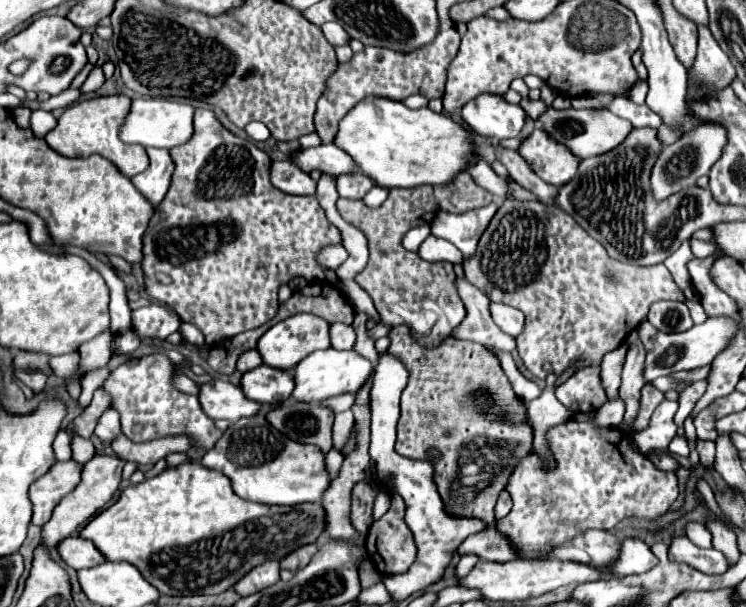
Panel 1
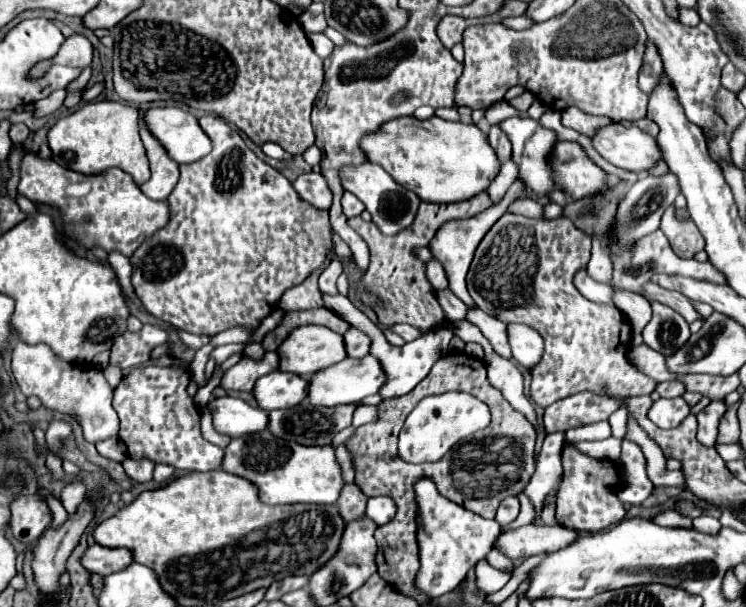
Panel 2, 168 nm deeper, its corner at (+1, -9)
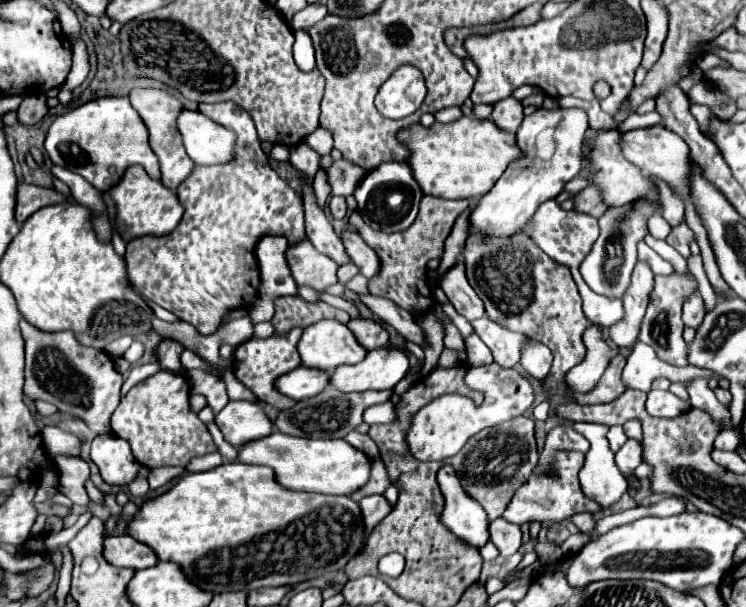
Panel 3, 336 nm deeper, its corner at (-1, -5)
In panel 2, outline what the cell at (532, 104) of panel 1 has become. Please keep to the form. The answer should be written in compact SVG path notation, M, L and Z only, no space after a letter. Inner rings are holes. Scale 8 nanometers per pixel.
M503 99L501 103L493 103L493 105L485 111L485 119L489 121L489 125L501 123L501 119L507 119L507 117L513 117L513 115L521 115L521 113L515 111L505 99Z

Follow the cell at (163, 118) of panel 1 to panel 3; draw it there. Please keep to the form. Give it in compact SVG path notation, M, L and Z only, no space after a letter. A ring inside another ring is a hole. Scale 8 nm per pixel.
M181 109L177 129L183 135L183 145L195 165L217 165L233 157L235 133L219 127L203 113Z

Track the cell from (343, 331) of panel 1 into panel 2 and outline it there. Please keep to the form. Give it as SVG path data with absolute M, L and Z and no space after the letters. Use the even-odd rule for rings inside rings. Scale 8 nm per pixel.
M351 325L345 331L343 337L345 337L345 349L347 349L347 355L349 357L365 357L365 355L369 355L371 339L361 329L357 329L357 327Z

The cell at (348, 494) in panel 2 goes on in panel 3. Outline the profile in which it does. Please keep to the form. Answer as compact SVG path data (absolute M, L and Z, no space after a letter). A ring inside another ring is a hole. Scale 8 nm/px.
M375 459L375 461L371 461L371 475L369 475L369 483L365 483L361 489L357 489L355 493L351 493L351 499L359 503L365 495L383 493L389 485L391 485L391 483L389 483L389 479L387 479L385 465L383 465L379 459Z

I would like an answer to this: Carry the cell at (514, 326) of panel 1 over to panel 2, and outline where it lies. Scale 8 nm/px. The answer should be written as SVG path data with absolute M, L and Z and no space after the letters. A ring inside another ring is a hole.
M507 325L509 333L509 343L513 349L513 357L525 367L533 369L543 355L543 339L535 329L529 329L527 325Z

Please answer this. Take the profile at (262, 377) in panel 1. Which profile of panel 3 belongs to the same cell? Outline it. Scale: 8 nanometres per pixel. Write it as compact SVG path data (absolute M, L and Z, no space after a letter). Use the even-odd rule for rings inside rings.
M297 367L295 371L289 371L275 379L275 389L281 395L287 395L295 401L309 399L311 395L317 395L323 391L329 383L329 375L319 371L319 369L307 369L307 367Z

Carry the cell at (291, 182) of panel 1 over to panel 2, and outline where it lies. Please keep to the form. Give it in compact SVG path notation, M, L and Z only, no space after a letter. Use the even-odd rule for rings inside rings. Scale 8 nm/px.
M313 171L303 173L293 181L293 187L313 207L319 207L319 209L329 209L331 207L333 193L327 185L327 179L321 173L313 173Z

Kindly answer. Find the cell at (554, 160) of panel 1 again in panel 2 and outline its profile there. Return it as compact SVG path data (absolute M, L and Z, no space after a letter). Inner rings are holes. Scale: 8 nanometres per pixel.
M561 141L553 149L551 157L553 175L557 185L571 197L583 199L589 195L599 195L609 189L605 173L591 161L579 143Z

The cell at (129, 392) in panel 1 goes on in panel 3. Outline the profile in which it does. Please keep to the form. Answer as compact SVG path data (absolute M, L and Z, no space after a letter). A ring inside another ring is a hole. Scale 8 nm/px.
M161 369L131 387L115 409L111 427L117 437L129 441L135 459L149 469L165 465L187 467L193 457L217 451L205 423L189 405L189 383L181 373Z

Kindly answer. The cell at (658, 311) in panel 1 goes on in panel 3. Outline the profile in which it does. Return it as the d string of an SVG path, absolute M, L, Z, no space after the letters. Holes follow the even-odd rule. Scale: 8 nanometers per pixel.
M675 273L669 277L661 277L661 275L655 277L655 289L651 293L651 301L641 323L639 339L649 347L653 347L657 357L669 365L677 365L677 367L687 365L687 343L683 339L681 305L683 305L683 299L687 299L687 295L695 293L695 289L697 289L697 281L693 279L693 275Z

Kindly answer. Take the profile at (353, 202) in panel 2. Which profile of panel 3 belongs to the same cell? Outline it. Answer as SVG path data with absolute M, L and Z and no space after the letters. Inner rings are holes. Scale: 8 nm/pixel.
M331 197L329 207L331 207L333 217L345 217L347 215L347 201L345 201L345 197Z

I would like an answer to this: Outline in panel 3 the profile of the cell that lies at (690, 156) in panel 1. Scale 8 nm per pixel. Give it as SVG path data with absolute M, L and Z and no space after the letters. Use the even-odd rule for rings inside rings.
M639 199L623 207L609 207L599 217L599 229L601 229L599 239L595 241L591 253L581 263L581 275L595 293L607 297L623 297L623 291L629 287L631 271L637 263L637 243L643 241L647 235L649 217L659 211L661 211L659 201Z

